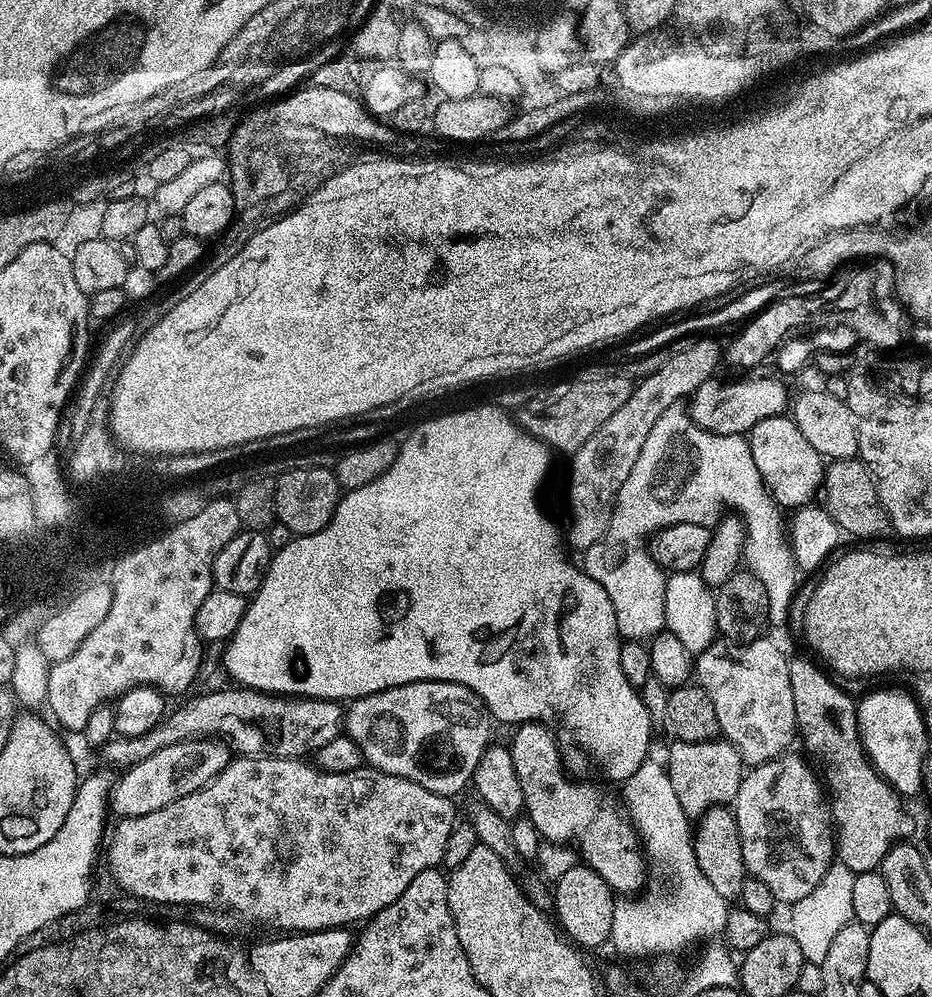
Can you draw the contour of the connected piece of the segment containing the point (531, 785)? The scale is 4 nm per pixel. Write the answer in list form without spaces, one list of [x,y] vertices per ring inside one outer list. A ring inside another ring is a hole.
[[[529,722],[519,725],[512,736],[510,751],[514,758],[516,773],[524,791],[524,806],[526,816],[532,819],[532,824],[544,835],[549,844],[571,846],[578,853],[579,859],[595,870],[601,878],[612,887],[617,894],[636,894],[644,884],[644,860],[646,852],[642,847],[641,837],[635,823],[616,805],[616,800],[604,788],[591,784],[588,780],[571,780],[564,773],[564,760],[560,757],[560,748],[556,745],[557,733],[551,732],[544,722]]]

